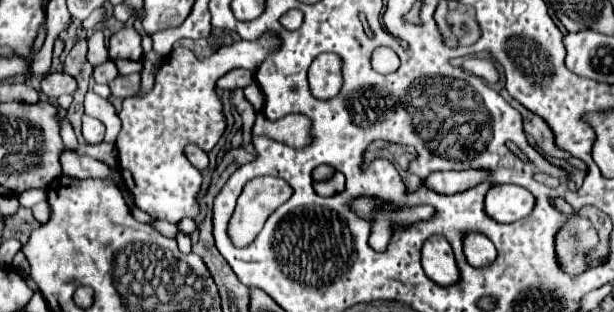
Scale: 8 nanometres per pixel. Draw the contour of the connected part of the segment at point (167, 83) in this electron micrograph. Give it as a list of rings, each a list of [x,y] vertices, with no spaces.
[[[264,36],[257,41],[241,40],[222,46],[206,60],[198,60],[188,48],[174,48],[166,56],[152,94],[144,98],[126,98],[120,110],[122,130],[116,140],[120,174],[128,190],[134,194],[134,204],[152,218],[164,218],[172,224],[180,218],[196,218],[196,194],[202,184],[202,174],[184,156],[184,146],[196,142],[204,150],[212,150],[226,130],[222,100],[216,94],[216,80],[232,68],[256,70],[268,50],[276,46],[276,38]]]

